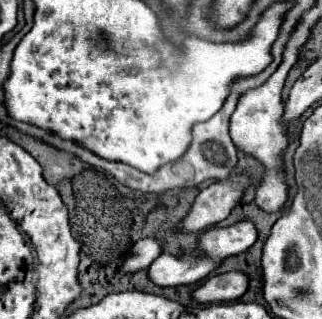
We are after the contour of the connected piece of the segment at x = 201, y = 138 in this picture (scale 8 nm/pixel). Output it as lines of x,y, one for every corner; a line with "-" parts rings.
265,73
261,75
255,75
255,77
247,77
243,81
239,81
233,89
233,93
229,95
229,99
225,101
223,109
213,115
209,121
205,123
197,123
193,127
193,143
191,147
187,149
187,153
177,159
175,163
167,163
163,165
157,173
153,175
147,175
147,173
141,173
129,165
123,165
123,163
109,163
109,161
103,161
101,157
97,155
89,155
89,157
79,157
83,163
95,167
95,169
101,169
101,171
107,171
109,175
113,175
119,183
123,183
125,187
133,189
133,191
143,191
143,193
163,193
163,191
169,191
169,189
179,189
179,187
197,187
209,179
213,181
221,181
221,179
227,179
235,165
237,165
237,147
233,145
231,137
229,137
229,117
233,115
235,107
237,107
237,101
239,101
239,95
243,95
245,91
249,89
255,89
259,85
263,85
269,77

